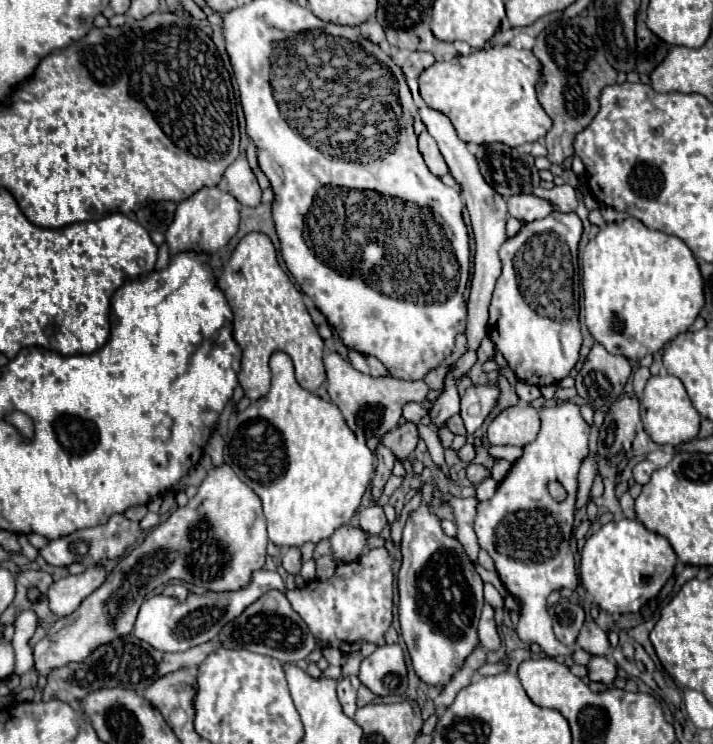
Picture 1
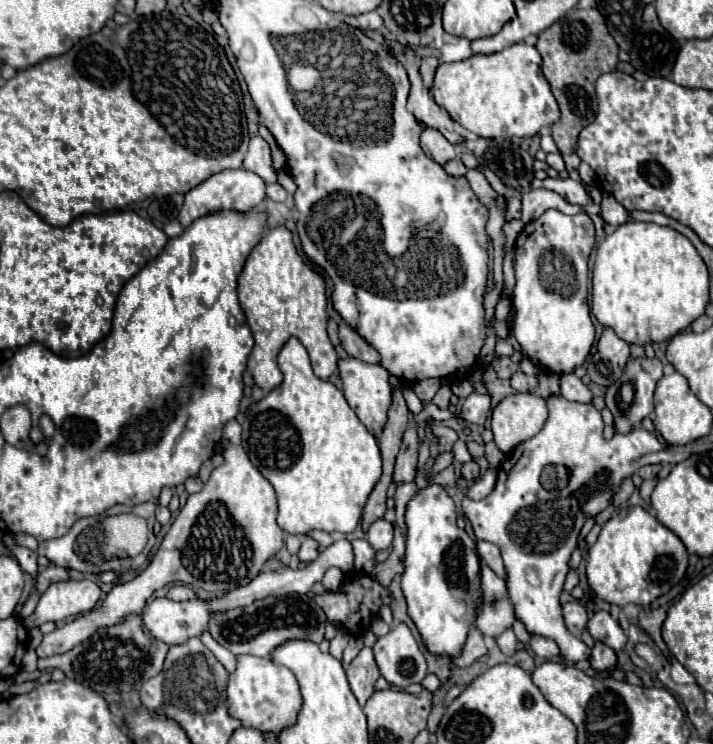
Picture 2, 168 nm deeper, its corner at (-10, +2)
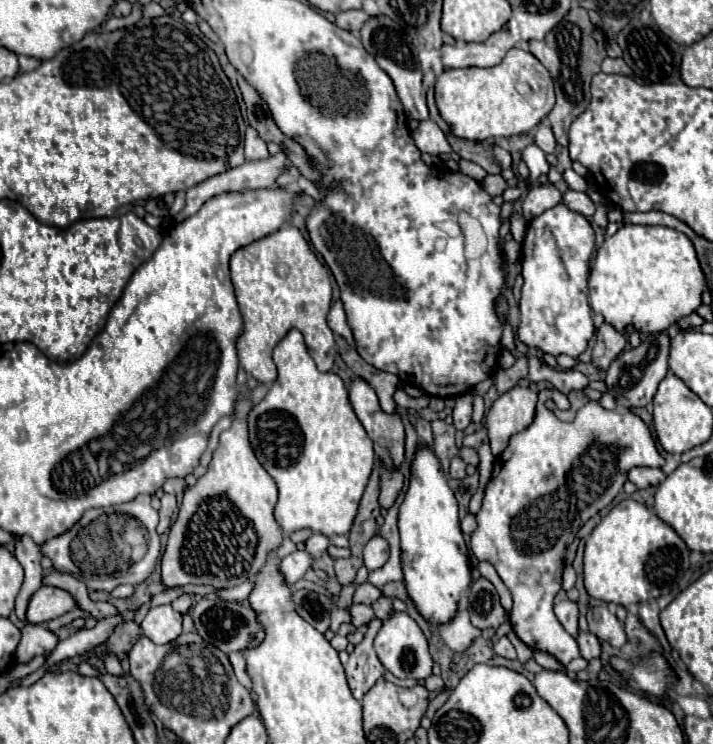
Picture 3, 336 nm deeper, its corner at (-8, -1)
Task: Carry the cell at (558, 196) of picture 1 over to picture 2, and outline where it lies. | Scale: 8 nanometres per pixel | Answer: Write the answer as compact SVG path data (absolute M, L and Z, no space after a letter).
M534 178L532 185L535 188L545 188L545 190L553 190L557 192L559 196L563 196L567 202L571 204L579 204L579 206L587 206L589 202L589 192L585 190L585 186L581 182L575 182L571 178L565 178L565 180L553 180L553 178L545 178L545 180L539 180Z

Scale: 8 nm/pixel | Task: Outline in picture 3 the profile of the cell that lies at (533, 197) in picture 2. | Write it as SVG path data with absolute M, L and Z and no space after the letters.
M553 185L531 187L523 200L523 219L530 222L543 211L561 203L561 191Z

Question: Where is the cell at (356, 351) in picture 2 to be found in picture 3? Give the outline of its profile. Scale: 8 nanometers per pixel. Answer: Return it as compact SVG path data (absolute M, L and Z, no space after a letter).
M337 299L333 305L331 305L331 311L327 315L327 323L329 327L333 329L333 333L339 333L341 337L345 337L349 341L351 347L355 347L355 341L353 341L353 333L347 325L347 319L345 319L345 311L343 311L343 303Z

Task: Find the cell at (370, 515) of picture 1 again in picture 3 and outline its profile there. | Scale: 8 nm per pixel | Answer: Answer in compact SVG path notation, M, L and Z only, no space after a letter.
M375 535L363 549L363 563L369 571L375 571L383 567L387 559L389 559L389 545L383 537Z

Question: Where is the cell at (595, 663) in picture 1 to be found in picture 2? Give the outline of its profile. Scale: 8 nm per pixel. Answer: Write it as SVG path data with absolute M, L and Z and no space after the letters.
M597 642L593 646L589 662L591 662L591 668L597 670L597 672L609 672L609 670L617 668L617 656L615 656L615 652L609 646L601 644L601 642Z

